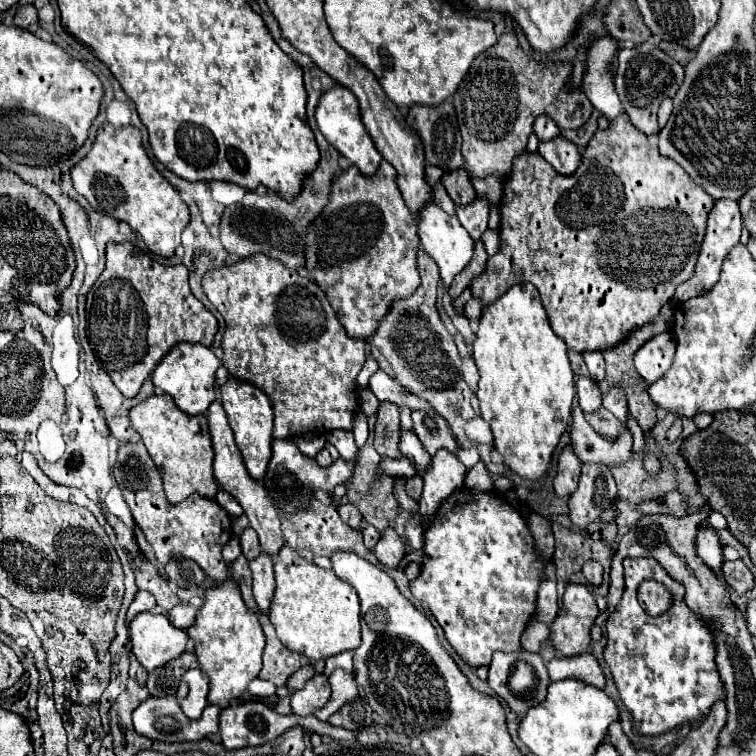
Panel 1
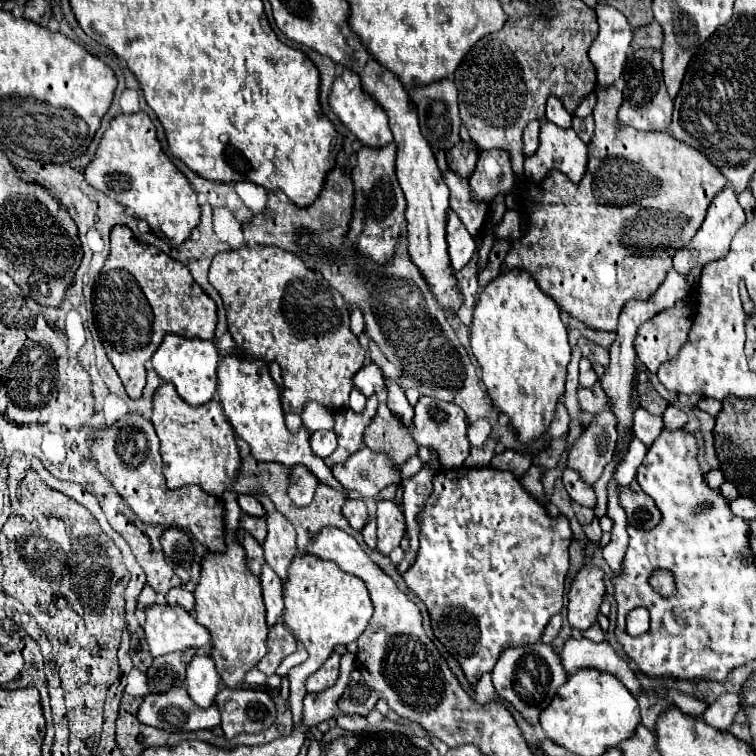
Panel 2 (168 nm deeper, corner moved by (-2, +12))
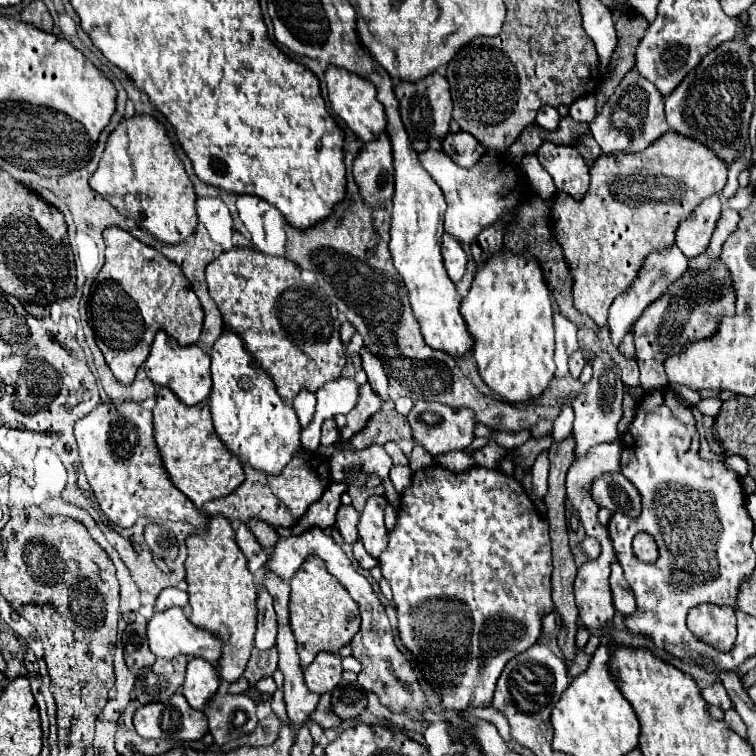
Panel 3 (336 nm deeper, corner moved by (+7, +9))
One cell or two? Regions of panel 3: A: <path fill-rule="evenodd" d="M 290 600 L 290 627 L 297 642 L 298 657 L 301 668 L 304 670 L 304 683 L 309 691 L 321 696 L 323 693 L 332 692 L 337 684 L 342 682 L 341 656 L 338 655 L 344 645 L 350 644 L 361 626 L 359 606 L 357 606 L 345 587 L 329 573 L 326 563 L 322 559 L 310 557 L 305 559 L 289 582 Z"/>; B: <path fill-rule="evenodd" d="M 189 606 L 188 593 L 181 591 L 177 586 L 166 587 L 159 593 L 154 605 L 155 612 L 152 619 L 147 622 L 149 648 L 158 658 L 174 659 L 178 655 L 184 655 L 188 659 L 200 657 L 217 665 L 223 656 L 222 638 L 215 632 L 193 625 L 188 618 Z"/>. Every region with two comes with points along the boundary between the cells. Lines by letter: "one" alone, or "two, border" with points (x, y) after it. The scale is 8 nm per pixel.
A: two, border (337, 654), (335, 652), (321, 651), (303, 669)
B: two, border (155, 611), (161, 611), (175, 605), (180, 606), (186, 611)

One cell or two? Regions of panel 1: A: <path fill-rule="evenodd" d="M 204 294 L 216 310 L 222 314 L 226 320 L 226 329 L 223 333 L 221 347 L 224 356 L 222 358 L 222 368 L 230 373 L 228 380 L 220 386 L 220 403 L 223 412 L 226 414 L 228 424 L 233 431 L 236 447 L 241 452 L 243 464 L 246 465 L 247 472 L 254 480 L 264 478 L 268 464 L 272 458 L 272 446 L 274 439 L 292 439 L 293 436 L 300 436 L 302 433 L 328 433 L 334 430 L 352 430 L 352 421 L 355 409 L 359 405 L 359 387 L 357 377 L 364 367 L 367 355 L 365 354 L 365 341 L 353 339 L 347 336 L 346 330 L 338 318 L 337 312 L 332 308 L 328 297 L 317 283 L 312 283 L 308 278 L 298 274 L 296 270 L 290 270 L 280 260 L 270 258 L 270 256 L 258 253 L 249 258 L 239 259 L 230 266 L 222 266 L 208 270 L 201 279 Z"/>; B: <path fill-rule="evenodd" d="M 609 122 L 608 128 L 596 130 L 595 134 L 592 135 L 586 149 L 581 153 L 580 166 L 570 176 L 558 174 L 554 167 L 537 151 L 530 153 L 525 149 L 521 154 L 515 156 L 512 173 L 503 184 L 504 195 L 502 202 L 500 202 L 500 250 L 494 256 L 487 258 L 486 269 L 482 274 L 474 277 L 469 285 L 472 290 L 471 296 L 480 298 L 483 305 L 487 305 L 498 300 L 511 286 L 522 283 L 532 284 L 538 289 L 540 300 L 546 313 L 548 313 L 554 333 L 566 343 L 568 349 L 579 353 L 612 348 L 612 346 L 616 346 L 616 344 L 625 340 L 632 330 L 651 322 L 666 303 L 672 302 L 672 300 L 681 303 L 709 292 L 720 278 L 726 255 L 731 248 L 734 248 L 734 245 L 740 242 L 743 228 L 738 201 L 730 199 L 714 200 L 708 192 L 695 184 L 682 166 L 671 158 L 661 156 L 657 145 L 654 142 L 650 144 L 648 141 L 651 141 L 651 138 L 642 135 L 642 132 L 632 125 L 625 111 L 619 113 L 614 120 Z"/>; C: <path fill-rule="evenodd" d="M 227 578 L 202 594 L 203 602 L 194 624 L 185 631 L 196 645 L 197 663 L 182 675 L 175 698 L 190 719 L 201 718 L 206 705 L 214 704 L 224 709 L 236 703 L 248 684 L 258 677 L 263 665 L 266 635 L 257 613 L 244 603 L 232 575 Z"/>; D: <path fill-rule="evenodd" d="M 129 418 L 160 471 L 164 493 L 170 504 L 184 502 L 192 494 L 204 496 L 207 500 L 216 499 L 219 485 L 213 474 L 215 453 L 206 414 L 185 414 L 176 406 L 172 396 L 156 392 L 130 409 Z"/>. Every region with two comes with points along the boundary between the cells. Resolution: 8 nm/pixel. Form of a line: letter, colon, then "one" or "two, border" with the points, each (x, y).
A: two, border (230, 375), (253, 383), (270, 400), (273, 412), (272, 434), (275, 438)
B: two, border (715, 200), (707, 215), (704, 235), (698, 248), (693, 272), (675, 288), (674, 299)
C: two, border (196, 666), (209, 679), (206, 696), (209, 703)
D: one

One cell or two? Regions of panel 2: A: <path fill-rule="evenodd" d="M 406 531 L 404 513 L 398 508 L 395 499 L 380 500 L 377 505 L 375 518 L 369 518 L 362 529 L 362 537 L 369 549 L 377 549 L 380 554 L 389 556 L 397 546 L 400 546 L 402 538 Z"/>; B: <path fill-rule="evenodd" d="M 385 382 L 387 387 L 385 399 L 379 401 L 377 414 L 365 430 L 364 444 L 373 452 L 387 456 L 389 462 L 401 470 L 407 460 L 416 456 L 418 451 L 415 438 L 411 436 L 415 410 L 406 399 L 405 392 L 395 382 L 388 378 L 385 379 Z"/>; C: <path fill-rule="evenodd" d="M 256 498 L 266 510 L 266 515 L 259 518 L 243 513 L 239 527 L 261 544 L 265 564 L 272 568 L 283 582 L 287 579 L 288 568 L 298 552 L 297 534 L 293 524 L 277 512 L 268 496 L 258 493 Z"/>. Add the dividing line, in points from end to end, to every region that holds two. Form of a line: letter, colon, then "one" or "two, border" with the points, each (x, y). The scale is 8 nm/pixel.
A: two, border (375, 518), (376, 533), (377, 548)
B: two, border (385, 399), (391, 413), (405, 427), (410, 429)
C: two, border (264, 517), (266, 535), (262, 544)

